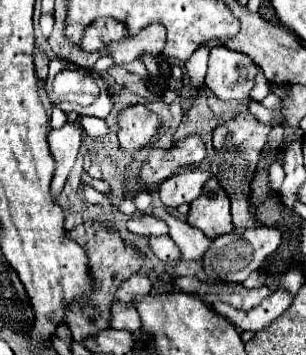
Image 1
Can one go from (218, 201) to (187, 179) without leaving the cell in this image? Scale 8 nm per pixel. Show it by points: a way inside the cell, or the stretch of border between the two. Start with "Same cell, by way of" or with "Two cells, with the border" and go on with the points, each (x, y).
Two cells, with the border (189, 205), (196, 198), (198, 198), (198, 196), (200, 196), (204, 184), (206, 184), (206, 182), (212, 176)

